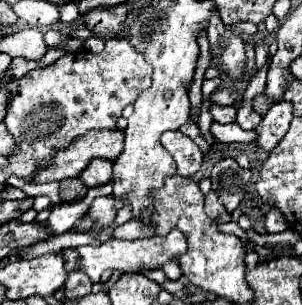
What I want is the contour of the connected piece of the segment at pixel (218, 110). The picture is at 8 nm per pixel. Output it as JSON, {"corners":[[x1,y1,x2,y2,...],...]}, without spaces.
{"corners":[[210,105,212,119,218,123,234,123,236,121,236,109,234,107,222,107,222,105]]}

